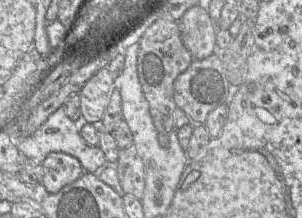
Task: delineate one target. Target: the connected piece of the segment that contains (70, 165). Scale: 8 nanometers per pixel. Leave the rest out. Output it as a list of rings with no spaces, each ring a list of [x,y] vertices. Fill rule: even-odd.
[[[51,152],[42,162],[43,185],[50,193],[57,193],[76,181],[84,172],[77,158],[63,152]]]

